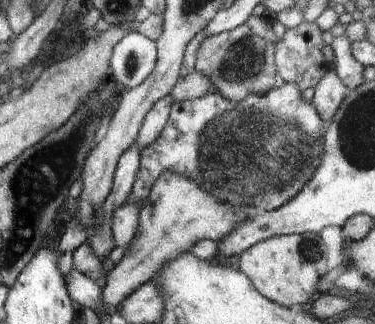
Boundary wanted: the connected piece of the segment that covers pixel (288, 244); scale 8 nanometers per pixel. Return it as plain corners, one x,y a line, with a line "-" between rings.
319,233
279,235
254,244
240,254
240,271
265,297
285,308
301,306
318,294
318,284
329,270
328,246

